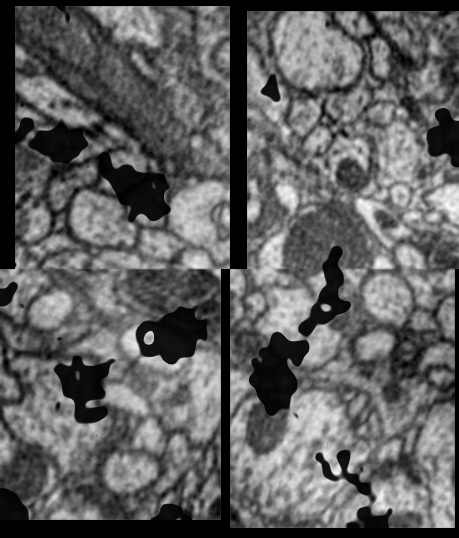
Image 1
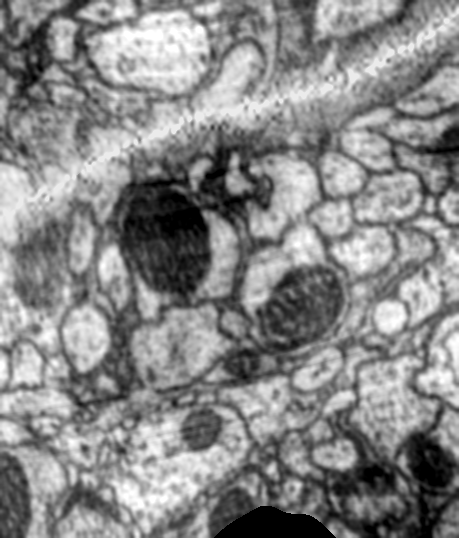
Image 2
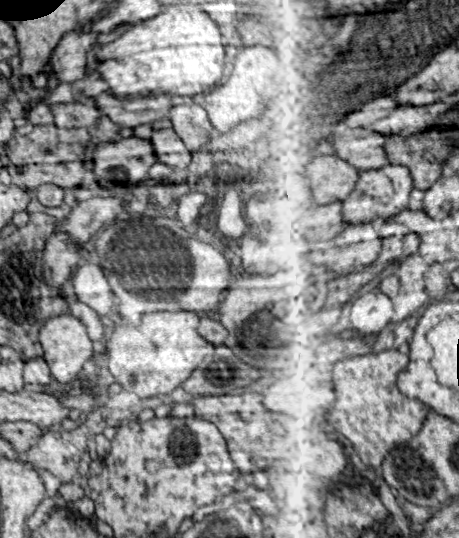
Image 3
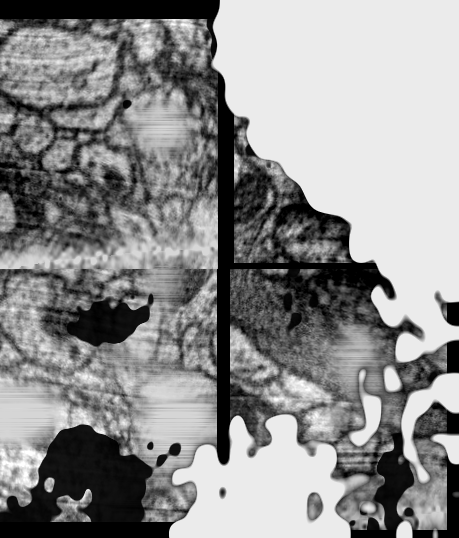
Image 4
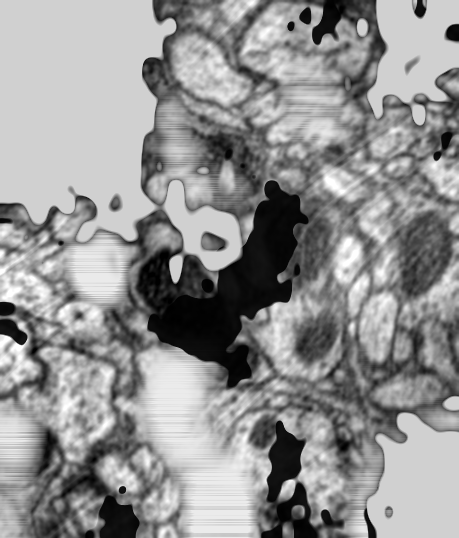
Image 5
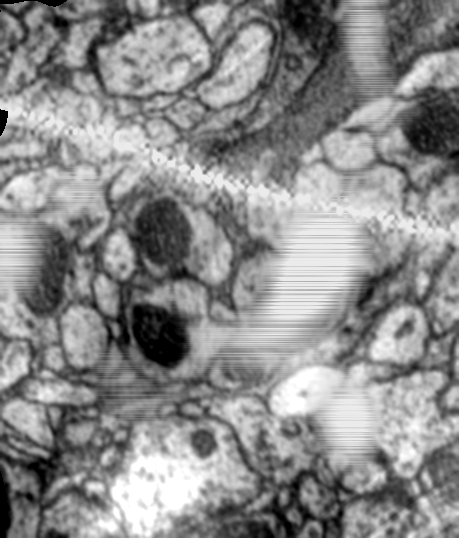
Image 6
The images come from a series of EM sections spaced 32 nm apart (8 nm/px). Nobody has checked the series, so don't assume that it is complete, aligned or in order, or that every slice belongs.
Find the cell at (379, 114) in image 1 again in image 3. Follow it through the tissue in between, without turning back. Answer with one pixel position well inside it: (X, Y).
(69, 116)

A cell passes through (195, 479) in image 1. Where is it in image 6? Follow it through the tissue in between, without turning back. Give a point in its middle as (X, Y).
(293, 516)

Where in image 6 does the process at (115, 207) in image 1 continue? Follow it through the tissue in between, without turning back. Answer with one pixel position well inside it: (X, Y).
(377, 193)

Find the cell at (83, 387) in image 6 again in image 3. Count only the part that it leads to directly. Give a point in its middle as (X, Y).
(42, 409)

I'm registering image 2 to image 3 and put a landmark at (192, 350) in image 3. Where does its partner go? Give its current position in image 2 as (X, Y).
(215, 343)

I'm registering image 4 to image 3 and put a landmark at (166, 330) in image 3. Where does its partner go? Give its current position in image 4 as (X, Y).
(37, 297)

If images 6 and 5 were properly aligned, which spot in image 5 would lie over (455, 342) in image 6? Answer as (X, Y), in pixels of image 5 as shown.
(28, 324)

